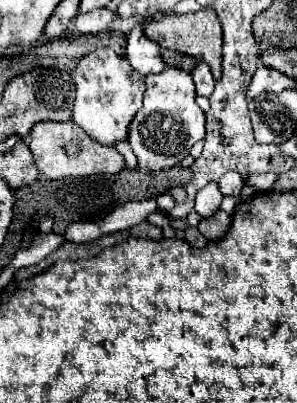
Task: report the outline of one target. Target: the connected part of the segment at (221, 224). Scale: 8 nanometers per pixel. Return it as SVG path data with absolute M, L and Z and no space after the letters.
M216 211L208 217L208 225L200 225L200 233L208 239L208 241L216 241L220 239L226 231L228 231L228 225L232 223L232 217L224 211Z

